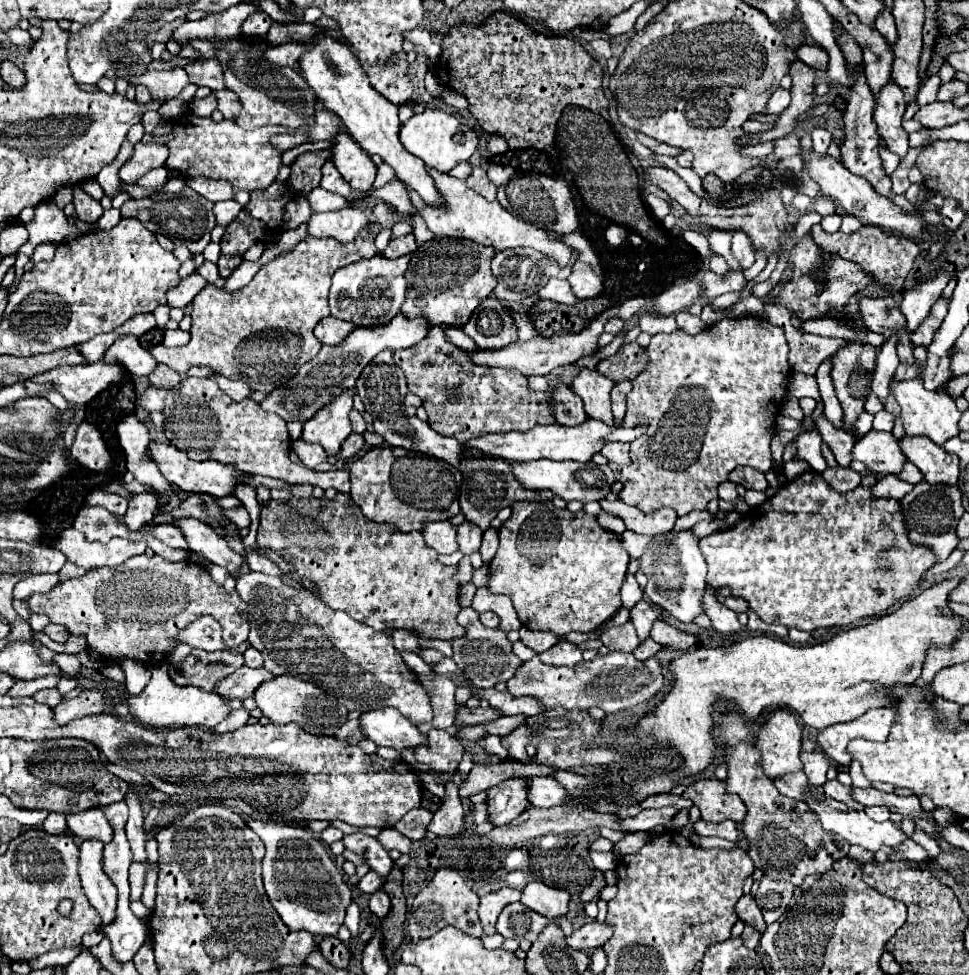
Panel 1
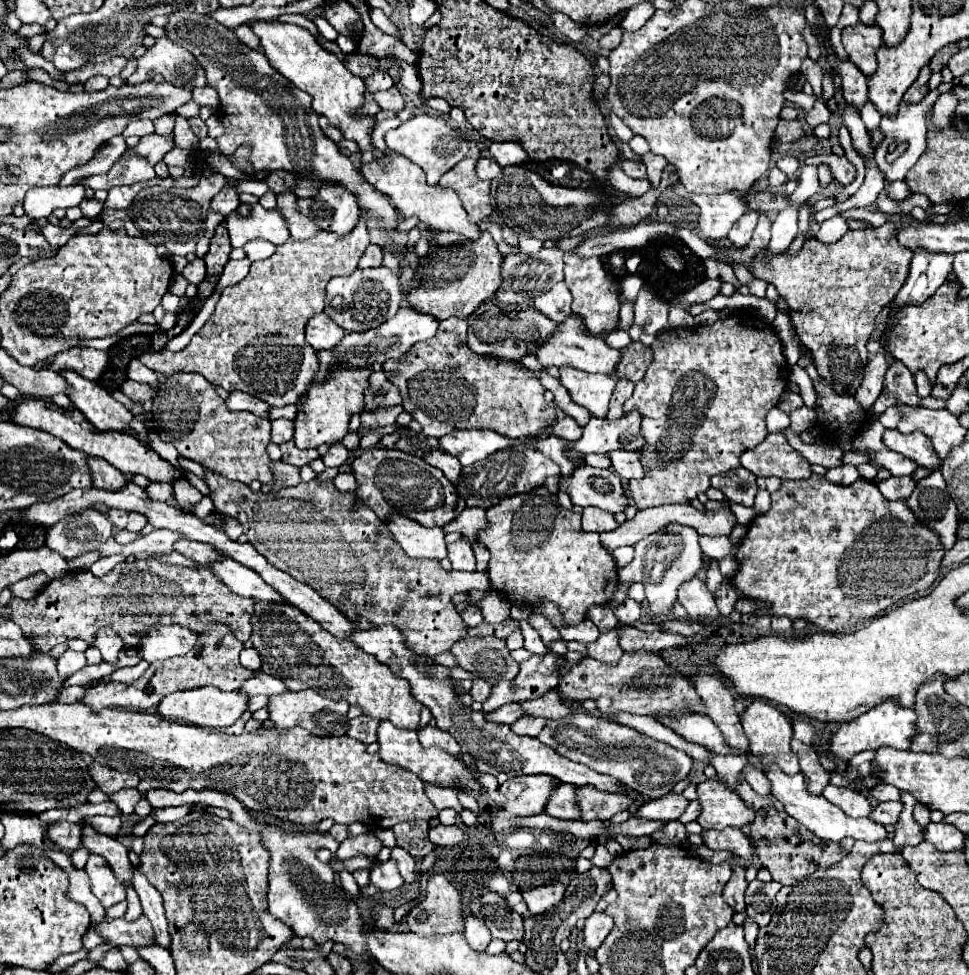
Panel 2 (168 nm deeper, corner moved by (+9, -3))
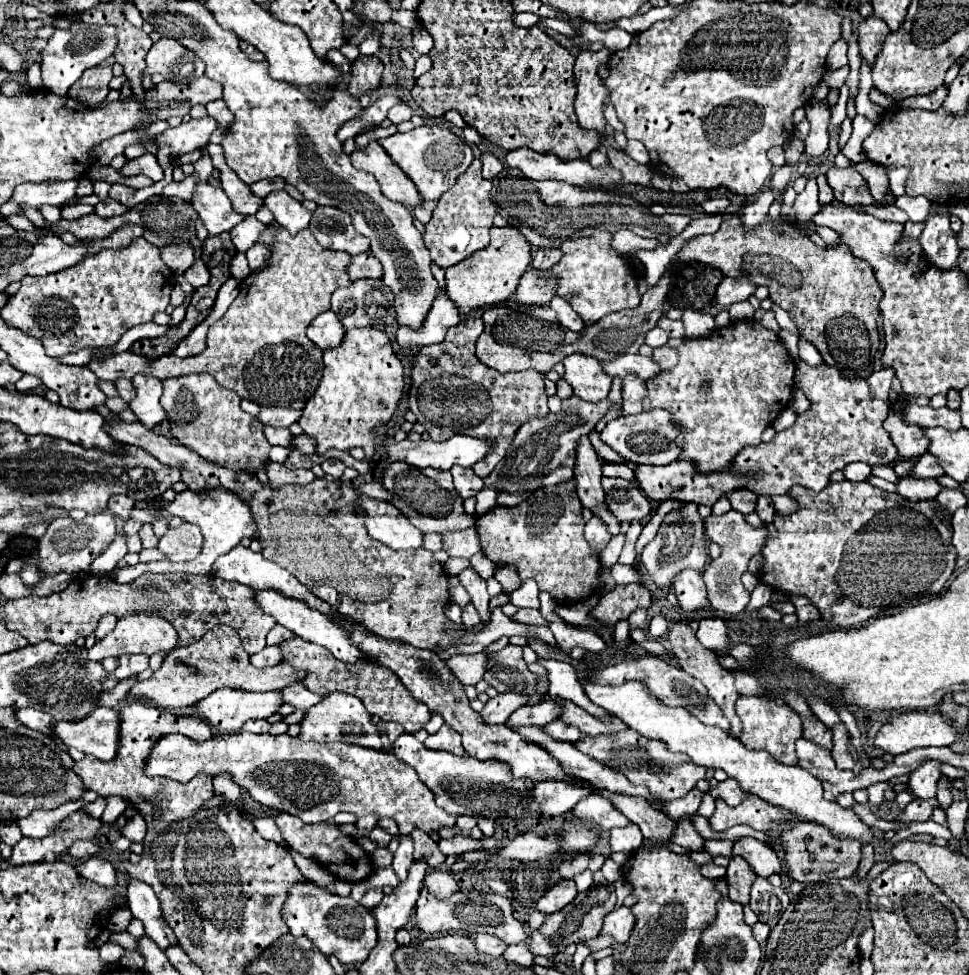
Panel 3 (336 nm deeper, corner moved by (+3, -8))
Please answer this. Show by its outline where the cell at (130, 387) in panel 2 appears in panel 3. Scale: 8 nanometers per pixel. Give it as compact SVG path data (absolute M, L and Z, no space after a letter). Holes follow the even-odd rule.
M126 378L116 380L116 388L118 388L118 394L120 394L120 398L122 398L122 400L126 400L126 402L132 402L132 400L134 400L136 388L132 386L132 382L130 382L130 380L126 380Z

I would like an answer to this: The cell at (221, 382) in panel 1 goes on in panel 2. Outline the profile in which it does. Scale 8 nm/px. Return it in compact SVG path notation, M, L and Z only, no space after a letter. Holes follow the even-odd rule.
M242 391L230 393L230 397L226 399L226 405L232 411L248 411L248 413L254 413L262 419L270 419L270 405L252 397L252 395L246 395Z

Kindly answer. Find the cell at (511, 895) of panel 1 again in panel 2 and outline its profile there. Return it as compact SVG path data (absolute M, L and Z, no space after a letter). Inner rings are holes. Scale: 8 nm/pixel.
M470 915L470 917L466 917L466 923L464 923L464 939L468 941L468 945L474 951L482 953L482 951L486 951L488 943L492 941L492 935L482 919L476 919Z

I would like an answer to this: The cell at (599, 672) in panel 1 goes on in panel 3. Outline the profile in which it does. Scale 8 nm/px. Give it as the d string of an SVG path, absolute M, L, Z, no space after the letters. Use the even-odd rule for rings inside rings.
M640 654L640 656L630 656L630 658L624 658L622 662L614 664L614 666L606 666L606 668L600 668L596 670L590 680L594 684L622 684L622 682L628 682L628 680L636 680L636 682L642 682L658 700L662 700L666 706L682 706L686 708L690 714L694 714L696 718L700 718L702 724L710 724L710 726L720 726L722 730L730 730L730 724L726 720L726 716L722 714L722 710L718 708L718 704L708 696L704 684L700 680L694 680L690 678L682 668L666 662L664 658L660 656L654 656L654 654Z

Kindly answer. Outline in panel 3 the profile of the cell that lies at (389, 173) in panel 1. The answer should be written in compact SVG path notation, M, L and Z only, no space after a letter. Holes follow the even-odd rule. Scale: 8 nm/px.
M268 228L258 242L274 244L270 266L252 272L240 282L240 294L230 304L228 312L210 326L204 352L190 358L170 354L156 360L122 352L102 360L94 358L88 368L100 380L108 382L116 382L118 378L130 380L136 374L166 380L206 372L214 376L220 386L234 390L244 400L252 400L260 406L288 406L302 410L324 372L322 350L310 342L306 328L314 316L330 310L332 292L352 282L348 276L352 256L340 250L322 248L308 228L298 236L290 236L284 228L272 234Z

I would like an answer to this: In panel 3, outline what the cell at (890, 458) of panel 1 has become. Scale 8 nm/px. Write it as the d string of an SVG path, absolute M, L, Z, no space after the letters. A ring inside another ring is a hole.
M932 454L920 456L914 462L914 468L910 472L910 476L918 476L918 478L936 478L936 476L942 476L942 474L944 474L944 470L940 468L936 456L932 456Z

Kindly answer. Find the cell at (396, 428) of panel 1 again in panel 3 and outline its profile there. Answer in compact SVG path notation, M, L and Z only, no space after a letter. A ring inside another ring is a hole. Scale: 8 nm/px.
M456 464L456 466L450 468L450 472L452 472L452 478L454 478L454 486L456 486L456 490L462 498L476 496L476 492L480 492L484 488L482 478L476 476L472 468L462 468L462 466Z

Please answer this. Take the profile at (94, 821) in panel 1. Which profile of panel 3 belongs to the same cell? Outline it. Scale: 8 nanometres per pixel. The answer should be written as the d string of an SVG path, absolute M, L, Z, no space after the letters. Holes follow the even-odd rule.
M128 876L128 908L132 910L134 918L142 920L144 928L146 928L146 934L150 938L154 938L156 944L160 944L160 948L168 948L168 944L174 944L176 938L174 938L174 932L170 930L170 926L164 922L164 916L162 916L162 910L160 910L160 902L158 902L158 896L154 894L154 890Z

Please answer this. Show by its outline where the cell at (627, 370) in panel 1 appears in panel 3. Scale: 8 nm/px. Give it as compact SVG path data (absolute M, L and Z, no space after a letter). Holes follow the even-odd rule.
M668 346L654 348L654 352L652 352L652 360L658 362L658 366L660 366L662 370L674 368L674 364L678 362L678 360L676 360L676 350L674 350L674 348L668 348Z

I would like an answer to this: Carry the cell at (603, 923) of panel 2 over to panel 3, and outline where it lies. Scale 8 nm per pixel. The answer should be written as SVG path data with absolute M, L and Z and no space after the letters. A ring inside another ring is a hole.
M622 906L604 916L604 926L602 926L600 934L610 934L616 940L616 944L622 946L628 940L632 926L634 926L634 916L632 916L630 908Z

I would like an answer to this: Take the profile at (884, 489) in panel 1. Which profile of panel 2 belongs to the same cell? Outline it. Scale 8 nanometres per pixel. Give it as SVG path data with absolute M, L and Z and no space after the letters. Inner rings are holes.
M906 475L906 477L890 477L886 481L876 481L880 493L890 499L890 501L896 501L896 499L902 499L906 501L908 495L912 495L914 487L916 487L916 481L912 475Z

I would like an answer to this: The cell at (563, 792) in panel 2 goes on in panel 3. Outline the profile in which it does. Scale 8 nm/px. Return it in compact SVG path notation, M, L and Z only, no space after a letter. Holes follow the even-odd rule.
M590 794L582 798L570 812L574 818L582 822L592 822L606 832L616 826L630 824L630 820L626 820L626 816L622 816L622 812L618 812L618 808L614 808L614 804L610 804L600 794Z

